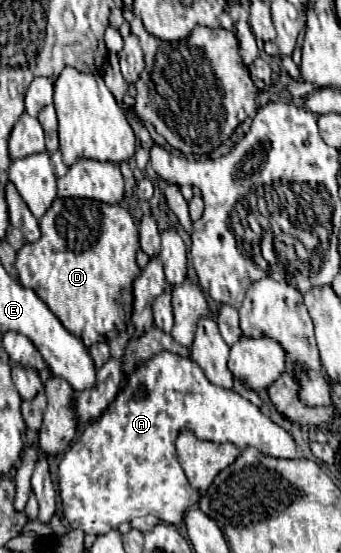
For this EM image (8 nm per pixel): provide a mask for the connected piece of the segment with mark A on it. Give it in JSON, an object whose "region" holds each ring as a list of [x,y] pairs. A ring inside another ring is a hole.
{"region":[[[163,351],[129,377],[107,413],[89,423],[89,429],[83,429],[77,443],[63,455],[59,495],[69,525],[95,535],[105,535],[121,523],[145,515],[155,515],[169,525],[183,525],[187,509],[199,501],[199,491],[189,485],[176,453],[175,441],[183,429],[215,443],[229,441],[239,449],[253,445],[269,457],[297,457],[291,433],[263,415],[259,407],[235,391],[209,383],[193,359]]]}

